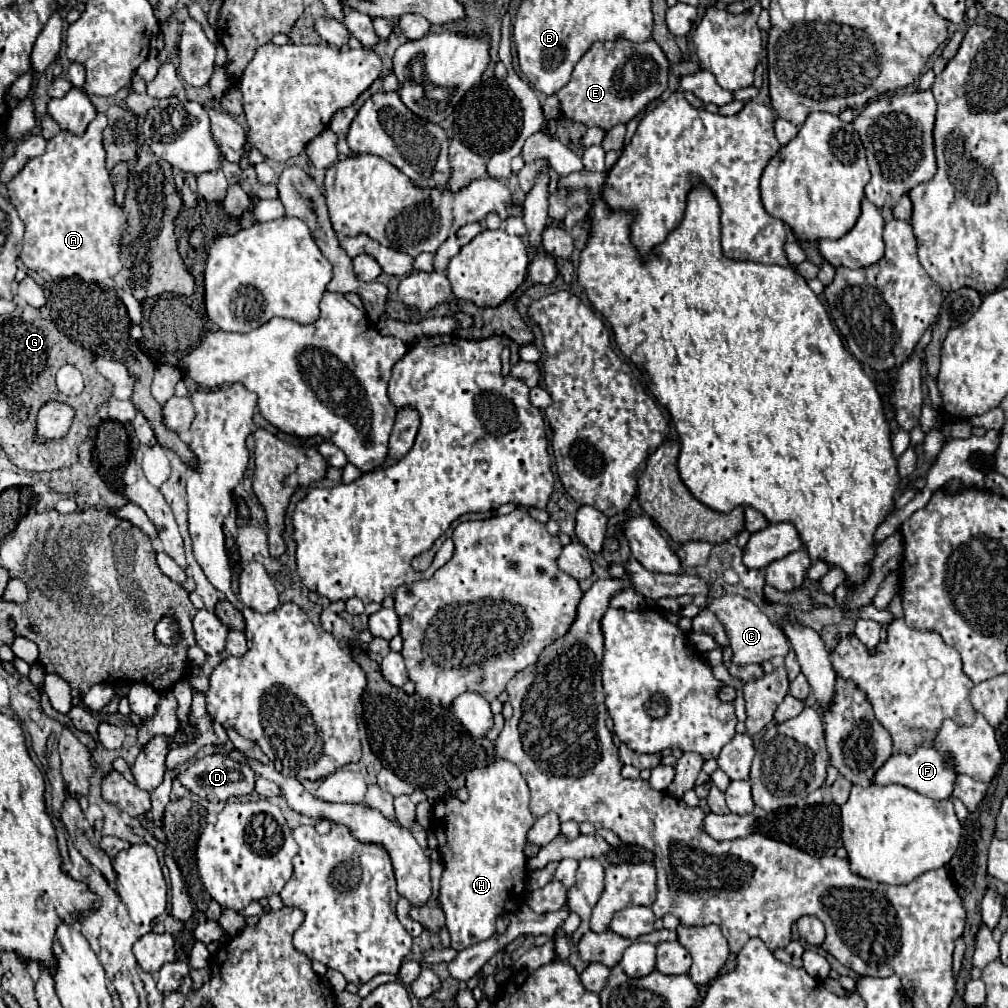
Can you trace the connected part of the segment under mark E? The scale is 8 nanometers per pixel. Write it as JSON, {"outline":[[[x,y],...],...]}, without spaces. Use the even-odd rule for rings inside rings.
{"outline":[[[617,38],[611,42],[595,42],[581,56],[571,72],[571,80],[557,92],[563,114],[585,126],[609,130],[617,124],[627,124],[649,102],[659,98],[667,88],[669,62],[655,40],[643,44]]]}

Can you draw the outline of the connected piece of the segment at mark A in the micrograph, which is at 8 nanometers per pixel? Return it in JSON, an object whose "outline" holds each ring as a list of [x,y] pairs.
{"outline":[[[97,112],[97,118],[89,124],[83,136],[73,136],[69,132],[57,134],[47,142],[45,154],[29,160],[25,168],[7,184],[9,200],[17,208],[21,220],[25,222],[25,238],[19,258],[29,270],[45,272],[51,278],[79,278],[83,282],[101,284],[113,278],[121,268],[119,244],[127,234],[127,218],[123,208],[115,204],[115,192],[105,168],[103,150],[103,130],[107,126],[107,116]]]}

